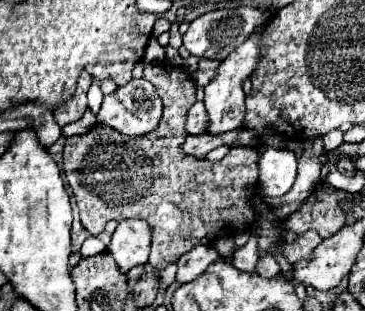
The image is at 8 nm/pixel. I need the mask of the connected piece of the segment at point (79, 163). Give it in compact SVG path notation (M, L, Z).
M144 64L144 78L154 84L156 92L160 94L164 102L164 116L158 124L158 128L148 136L128 138L120 136L120 132L96 124L86 134L66 138L64 142L64 174L66 180L74 192L76 204L80 208L80 220L84 228L98 236L106 222L110 220L126 220L126 218L140 218L146 220L152 228L152 252L150 252L150 264L156 270L162 270L164 264L176 262L182 254L186 254L190 248L198 244L210 244L224 236L236 236L242 230L250 230L254 226L254 208L250 204L252 190L258 182L258 164L254 162L256 148L236 146L230 148L224 160L212 164L206 158L196 160L192 156L184 156L180 152L186 132L184 132L184 120L190 110L190 106L196 102L196 86L190 80L190 74L184 68L172 68L170 64Z

